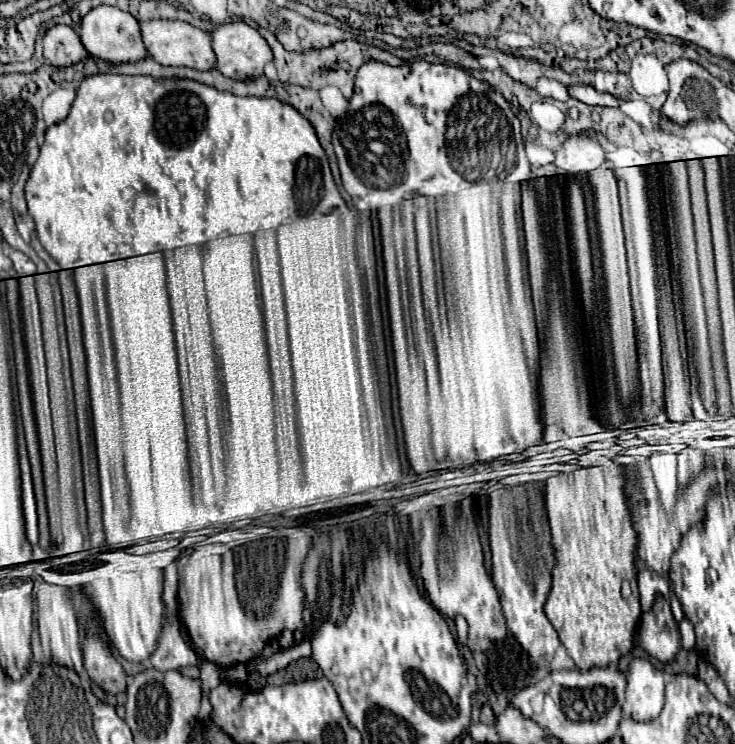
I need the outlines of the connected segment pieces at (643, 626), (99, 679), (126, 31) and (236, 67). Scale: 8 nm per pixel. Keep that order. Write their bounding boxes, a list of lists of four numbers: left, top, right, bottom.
[[636,596,680,664],[84,636,126,694],[78,6,148,64],[212,22,272,80]]

